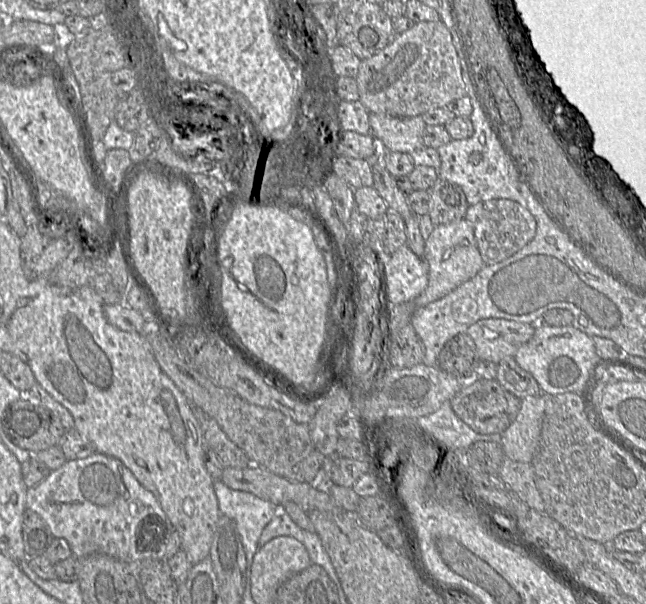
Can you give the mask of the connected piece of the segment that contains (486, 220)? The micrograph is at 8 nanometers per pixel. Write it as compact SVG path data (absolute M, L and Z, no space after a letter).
M491 199L469 205L465 219L472 224L485 264L501 262L527 245L535 236L537 221L528 209L509 199Z

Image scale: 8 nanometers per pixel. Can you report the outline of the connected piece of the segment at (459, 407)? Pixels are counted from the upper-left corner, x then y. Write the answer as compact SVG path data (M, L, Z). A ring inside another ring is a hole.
M473 378L464 383L451 398L451 407L456 416L479 434L502 434L515 420L521 405L521 399L505 390L499 382Z

